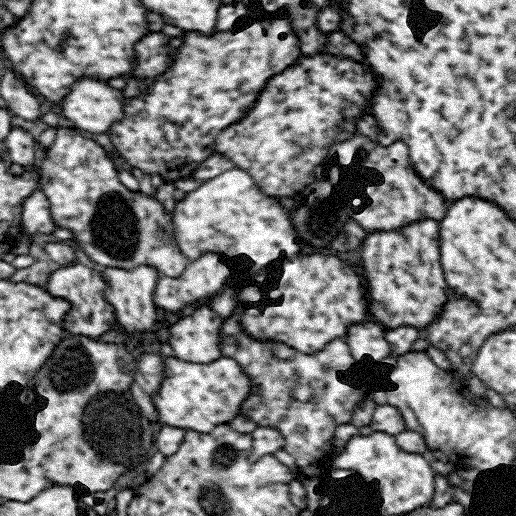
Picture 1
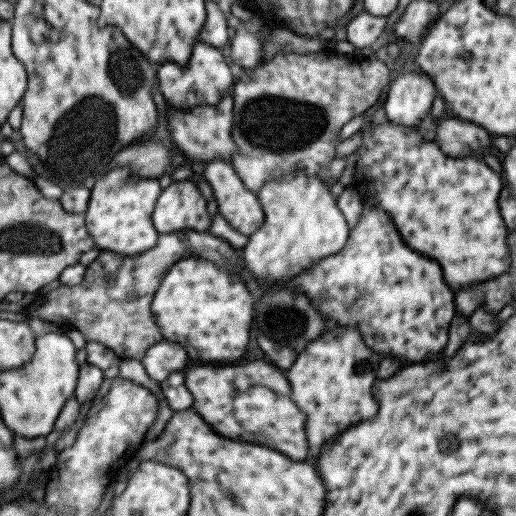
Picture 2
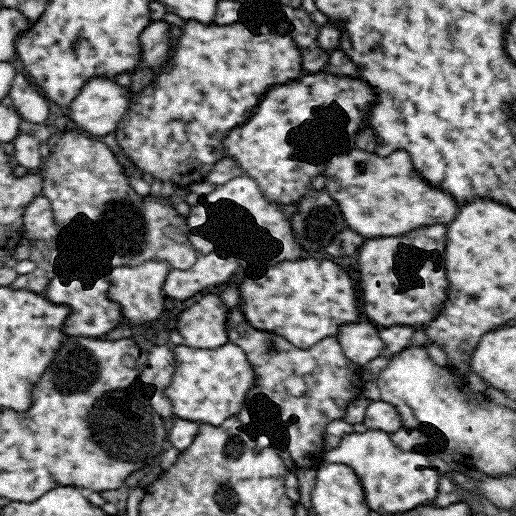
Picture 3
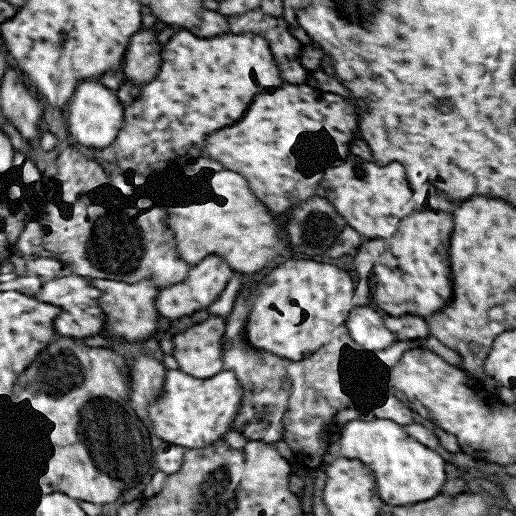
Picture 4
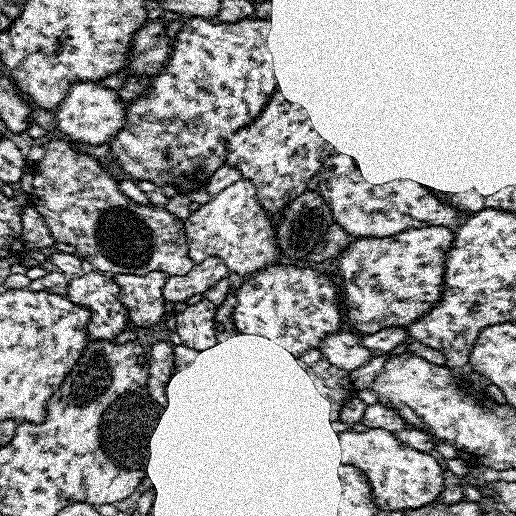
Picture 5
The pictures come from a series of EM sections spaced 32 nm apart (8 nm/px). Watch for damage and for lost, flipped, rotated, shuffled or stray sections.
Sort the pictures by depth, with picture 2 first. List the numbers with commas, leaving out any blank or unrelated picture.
2, 4, 5, 1, 3

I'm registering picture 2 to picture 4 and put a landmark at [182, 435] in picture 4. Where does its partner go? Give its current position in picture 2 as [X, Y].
[97, 208]

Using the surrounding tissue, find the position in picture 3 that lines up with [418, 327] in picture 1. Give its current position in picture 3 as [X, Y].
[414, 325]

